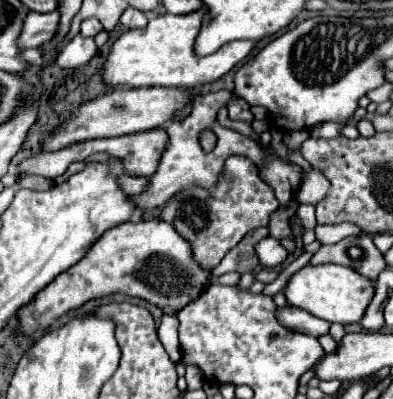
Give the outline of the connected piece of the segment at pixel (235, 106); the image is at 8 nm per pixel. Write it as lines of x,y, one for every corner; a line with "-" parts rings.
233,97
233,99
229,101
227,109
229,109
229,119
241,119
241,121
249,121
249,123
253,121
253,115
251,115
251,111
249,111
247,101
243,101
243,99
239,99
239,97

